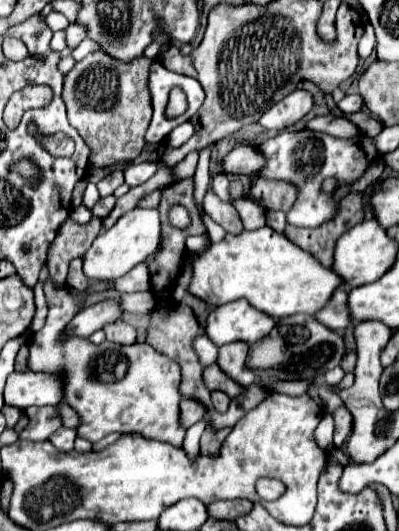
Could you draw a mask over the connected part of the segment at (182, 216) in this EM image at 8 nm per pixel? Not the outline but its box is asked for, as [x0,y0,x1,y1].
[170,206,190,228]

